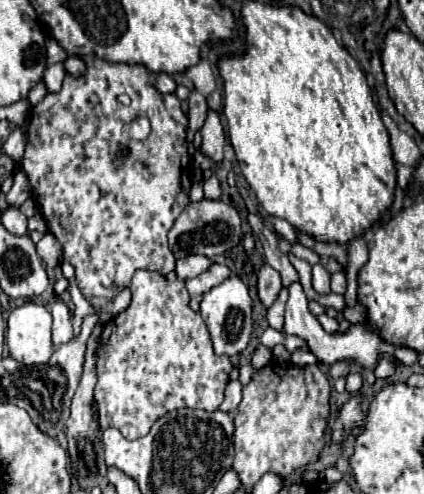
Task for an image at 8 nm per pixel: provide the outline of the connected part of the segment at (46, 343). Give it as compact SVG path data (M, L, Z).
M24 303L10 311L6 327L6 345L10 355L24 365L48 363L52 347L52 315L44 305Z

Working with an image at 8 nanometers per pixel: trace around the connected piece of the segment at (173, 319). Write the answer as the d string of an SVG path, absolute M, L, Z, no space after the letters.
M136 271L132 277L132 303L126 311L116 315L104 325L102 331L102 351L98 361L98 383L96 383L96 403L100 409L100 425L116 427L128 439L144 437L156 419L164 413L190 407L216 411L224 399L224 389L228 383L228 373L232 363L226 355L216 355L212 349L210 333L204 325L199 311L188 307L188 289L184 281L166 281L154 271Z

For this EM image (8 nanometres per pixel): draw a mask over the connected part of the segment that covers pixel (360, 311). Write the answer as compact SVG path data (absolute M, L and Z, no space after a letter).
M356 305L356 307L344 307L342 311L344 319L350 321L350 323L362 323L366 319L366 311L362 305Z

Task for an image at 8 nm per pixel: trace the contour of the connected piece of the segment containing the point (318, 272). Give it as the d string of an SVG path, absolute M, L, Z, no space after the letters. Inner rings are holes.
M322 263L312 267L312 285L318 293L330 293L330 275Z

